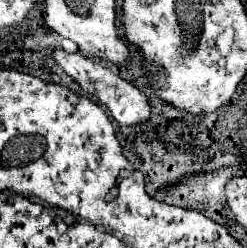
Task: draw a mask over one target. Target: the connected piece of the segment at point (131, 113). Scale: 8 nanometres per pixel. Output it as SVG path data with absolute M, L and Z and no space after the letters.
M56 48L56 50L52 52L52 58L56 60L56 64L58 64L68 76L72 76L72 78L82 86L82 90L84 90L86 94L94 96L100 104L104 104L104 106L110 110L112 118L114 118L118 124L122 124L122 126L138 126L138 124L146 124L146 122L150 120L152 108L150 108L150 104L148 104L146 94L142 94L136 86L132 86L130 82L126 82L126 80L120 78L118 74L114 74L110 68L104 68L98 60L86 58L86 56L78 54L78 52L76 52L76 54L68 54L68 52L64 52L62 48Z

